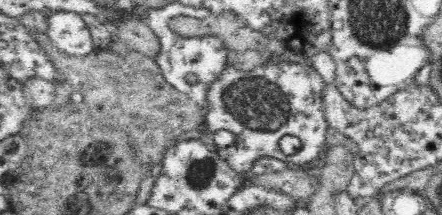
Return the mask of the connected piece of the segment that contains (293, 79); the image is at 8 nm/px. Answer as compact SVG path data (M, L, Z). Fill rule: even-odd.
M284 56L249 71L237 71L226 65L206 91L208 110L201 128L213 134L226 129L236 135L230 147L219 148L216 153L238 174L250 174L252 164L261 157L274 157L299 168L325 155L329 127L324 115L325 85L323 77L312 66L292 62ZM284 135L294 135L301 141L301 147L291 156L285 155L278 146Z

